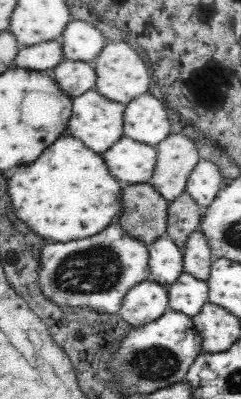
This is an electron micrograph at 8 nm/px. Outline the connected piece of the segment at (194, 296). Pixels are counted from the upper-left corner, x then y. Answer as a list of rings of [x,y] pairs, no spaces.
[[[183,273],[180,281],[167,286],[169,290],[170,310],[185,313],[188,317],[195,318],[203,307],[209,303],[209,284],[196,279],[191,273]]]

